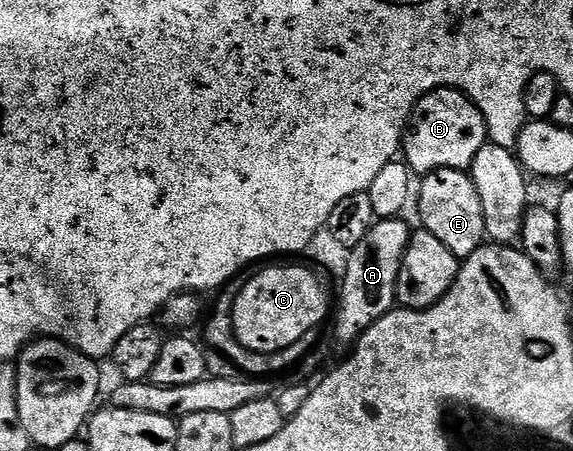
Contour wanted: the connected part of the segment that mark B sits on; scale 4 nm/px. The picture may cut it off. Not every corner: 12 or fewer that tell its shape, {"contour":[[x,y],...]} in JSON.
{"contour":[[463,91],[414,106],[400,151],[421,177],[466,171],[487,141]]}

